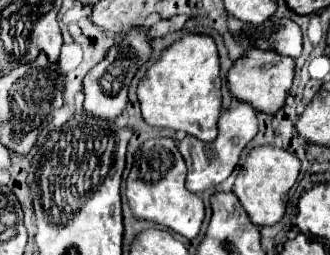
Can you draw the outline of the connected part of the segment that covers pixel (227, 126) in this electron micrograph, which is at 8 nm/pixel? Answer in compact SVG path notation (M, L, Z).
M240 104L236 108L226 110L220 120L218 120L220 132L218 138L214 142L198 142L194 136L186 136L180 142L180 152L186 160L188 166L188 190L190 192L204 192L204 190L212 190L214 186L222 184L232 170L236 168L238 160L240 160L240 152L246 148L246 144L258 134L258 120L254 114L254 108L250 104Z

